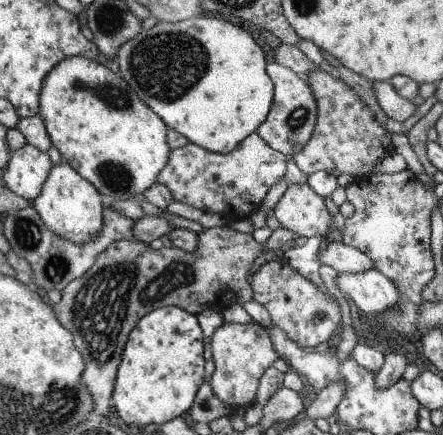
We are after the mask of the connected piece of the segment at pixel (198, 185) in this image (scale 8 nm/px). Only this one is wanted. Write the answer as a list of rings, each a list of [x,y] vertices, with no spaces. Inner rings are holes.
[[[257,132],[248,135],[226,154],[205,151],[189,142],[169,152],[157,182],[167,187],[174,201],[213,213],[223,213],[224,217],[235,217],[235,221],[239,221],[249,219],[249,213],[258,210],[269,189],[284,177],[287,161],[286,155],[271,149]],[[227,203],[233,203],[237,209],[227,209]]]

